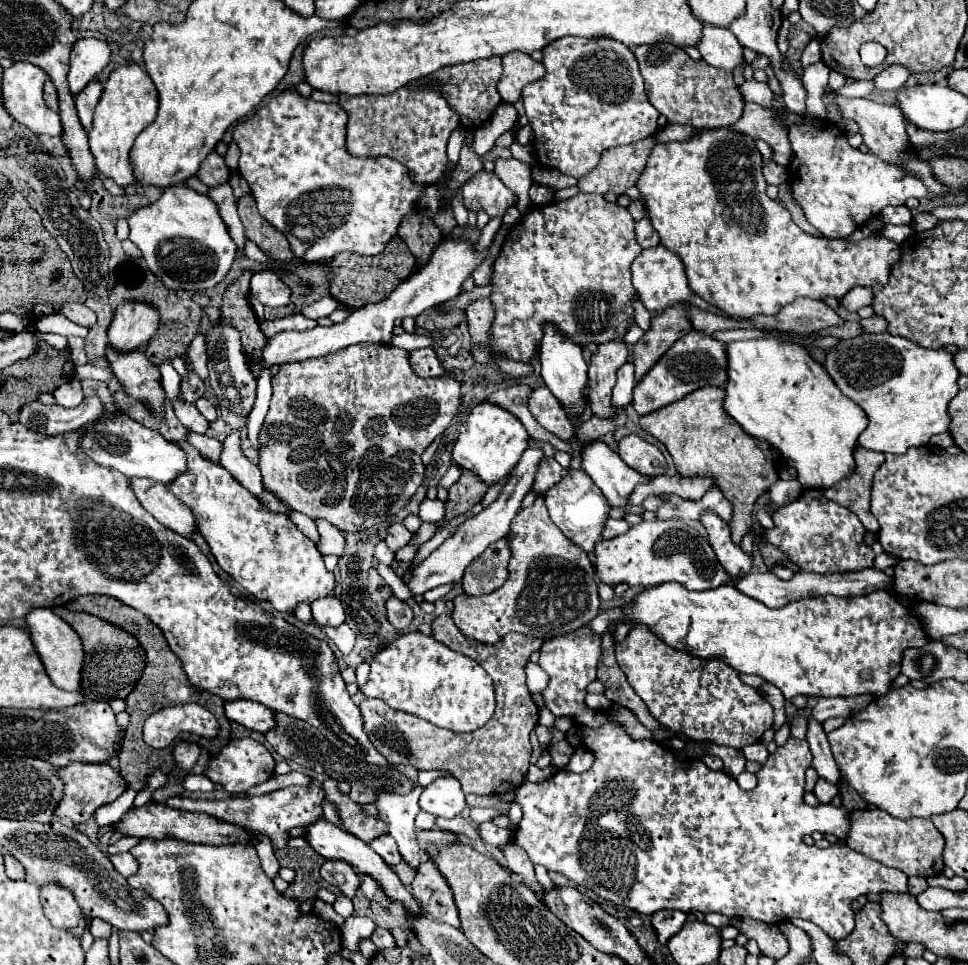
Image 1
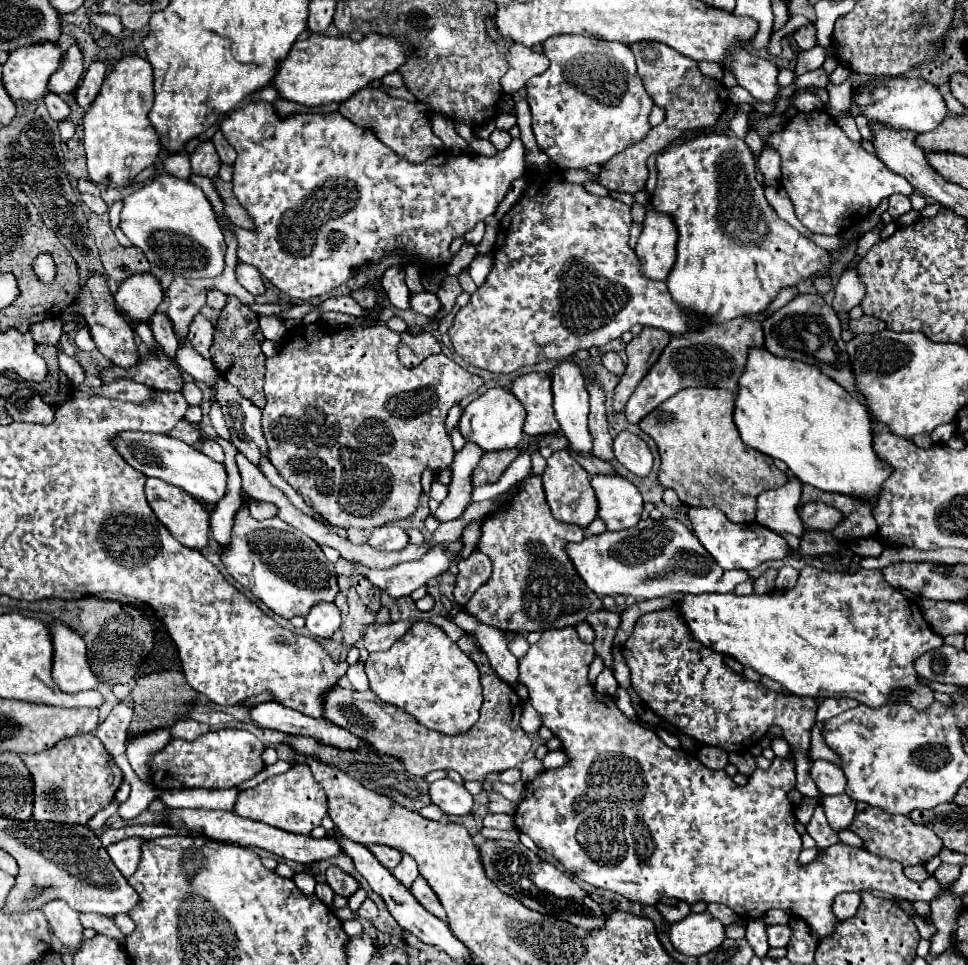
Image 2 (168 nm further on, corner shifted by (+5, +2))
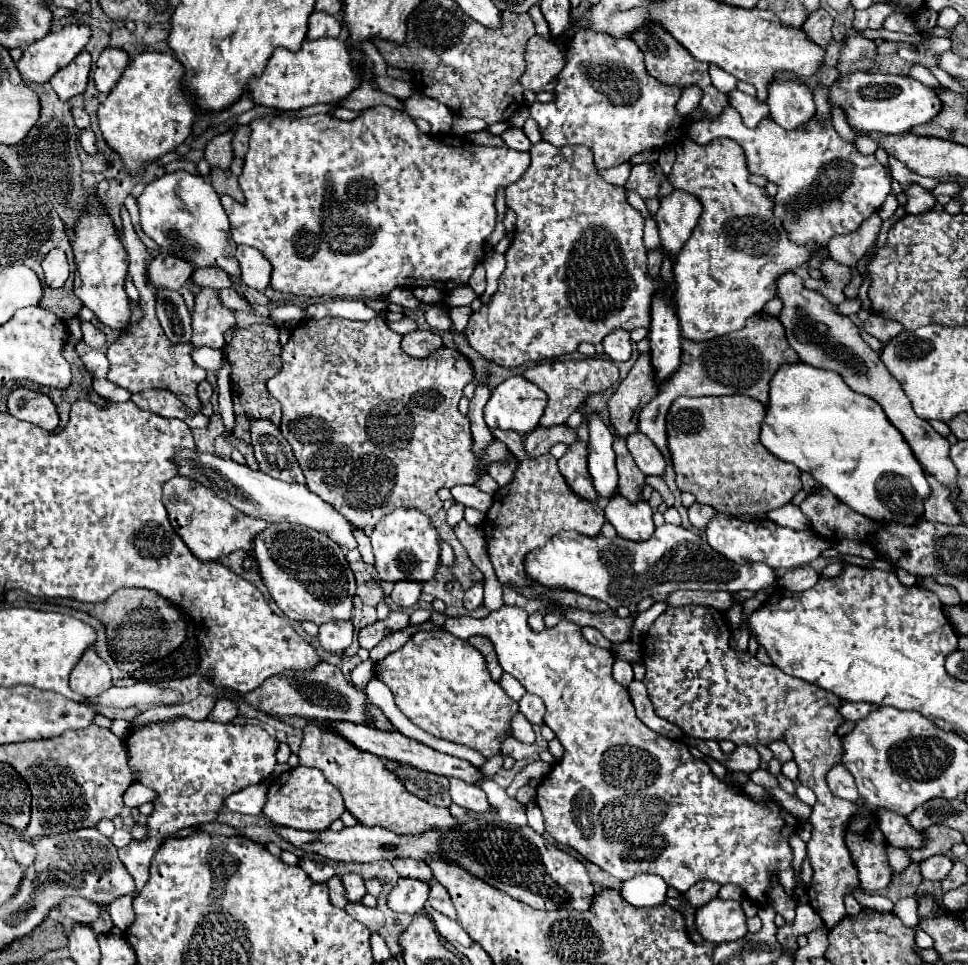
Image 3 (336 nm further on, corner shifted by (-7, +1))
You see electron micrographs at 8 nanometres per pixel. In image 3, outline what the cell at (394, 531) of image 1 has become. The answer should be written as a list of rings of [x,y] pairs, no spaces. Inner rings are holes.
[[[396,509],[388,517],[382,517],[382,521],[374,527],[370,541],[374,547],[378,577],[384,581],[428,581],[438,569],[438,533],[432,527],[430,517],[424,517],[414,509]]]

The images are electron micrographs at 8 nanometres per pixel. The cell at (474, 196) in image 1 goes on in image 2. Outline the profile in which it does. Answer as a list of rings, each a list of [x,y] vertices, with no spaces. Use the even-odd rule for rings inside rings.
[[[250,102],[248,106],[230,112],[220,130],[224,132],[226,140],[234,146],[234,150],[238,152],[238,158],[234,162],[234,176],[232,176],[232,192],[238,198],[238,202],[246,208],[246,212],[250,214],[250,218],[254,220],[254,230],[244,230],[238,226],[230,226],[232,234],[238,240],[238,248],[236,254],[242,262],[252,264],[260,270],[260,274],[274,284],[278,290],[282,290],[284,294],[288,294],[290,298],[298,298],[298,300],[310,300],[314,296],[322,296],[322,294],[330,294],[332,290],[336,290],[338,286],[346,284],[350,278],[356,276],[356,272],[378,264],[382,258],[396,254],[396,256],[404,256],[406,264],[414,264],[418,268],[430,268],[430,266],[448,266],[452,260],[450,254],[450,244],[454,238],[464,236],[468,230],[472,230],[478,222],[482,222],[488,214],[494,214],[496,206],[502,202],[504,194],[508,192],[512,180],[524,176],[526,172],[526,162],[524,162],[524,146],[520,138],[514,138],[510,142],[510,146],[502,152],[498,152],[496,156],[482,156],[482,154],[452,154],[450,150],[440,150],[440,154],[434,154],[432,158],[428,158],[426,162],[420,164],[412,164],[406,158],[398,156],[396,152],[392,152],[386,144],[382,144],[374,132],[370,132],[368,128],[356,126],[354,122],[346,120],[344,116],[340,116],[340,112],[330,112],[330,114],[292,114],[286,118],[280,118],[276,114],[276,110],[272,108],[272,104],[268,102]]]

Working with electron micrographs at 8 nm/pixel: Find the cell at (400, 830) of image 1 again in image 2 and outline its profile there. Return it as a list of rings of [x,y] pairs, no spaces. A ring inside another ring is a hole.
[[[402,856],[400,866],[396,866],[396,868],[392,870],[392,874],[394,874],[394,878],[396,878],[400,884],[404,884],[406,888],[410,888],[410,886],[414,884],[414,880],[418,878],[416,862],[414,862],[410,856]]]

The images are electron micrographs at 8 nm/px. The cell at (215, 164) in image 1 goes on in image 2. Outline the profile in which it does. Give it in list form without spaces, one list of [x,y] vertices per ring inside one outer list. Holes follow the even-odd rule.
[[[210,140],[200,142],[200,146],[192,152],[192,172],[206,176],[206,178],[216,178],[220,170],[220,158],[216,154],[216,148]]]

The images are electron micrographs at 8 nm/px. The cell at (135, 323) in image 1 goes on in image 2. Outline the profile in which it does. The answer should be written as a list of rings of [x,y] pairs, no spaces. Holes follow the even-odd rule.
[[[138,274],[124,280],[116,292],[118,308],[130,318],[132,324],[144,320],[148,322],[152,312],[160,308],[164,302],[166,292],[156,276],[152,274]]]

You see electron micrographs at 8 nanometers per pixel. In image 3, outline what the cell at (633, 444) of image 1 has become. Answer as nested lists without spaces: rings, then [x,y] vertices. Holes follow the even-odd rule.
[[[640,431],[632,433],[626,437],[628,449],[638,465],[638,469],[644,475],[662,475],[666,463],[664,463],[664,455],[660,453],[660,449]]]

